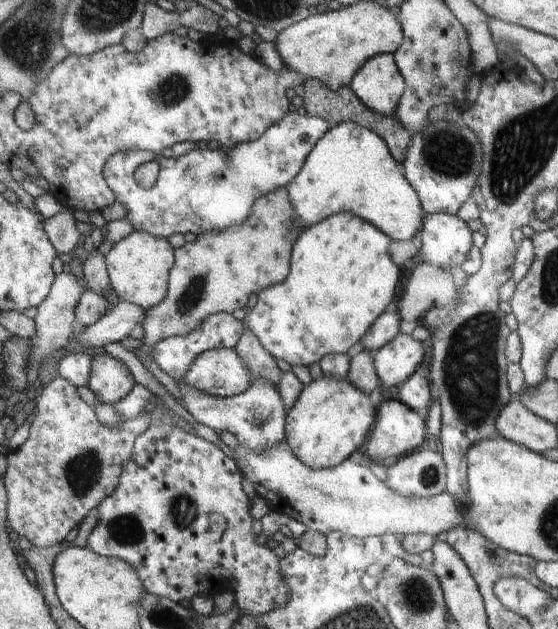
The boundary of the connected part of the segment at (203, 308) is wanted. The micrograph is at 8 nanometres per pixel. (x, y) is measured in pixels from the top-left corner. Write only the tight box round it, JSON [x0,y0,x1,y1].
[141,187,304,358]

